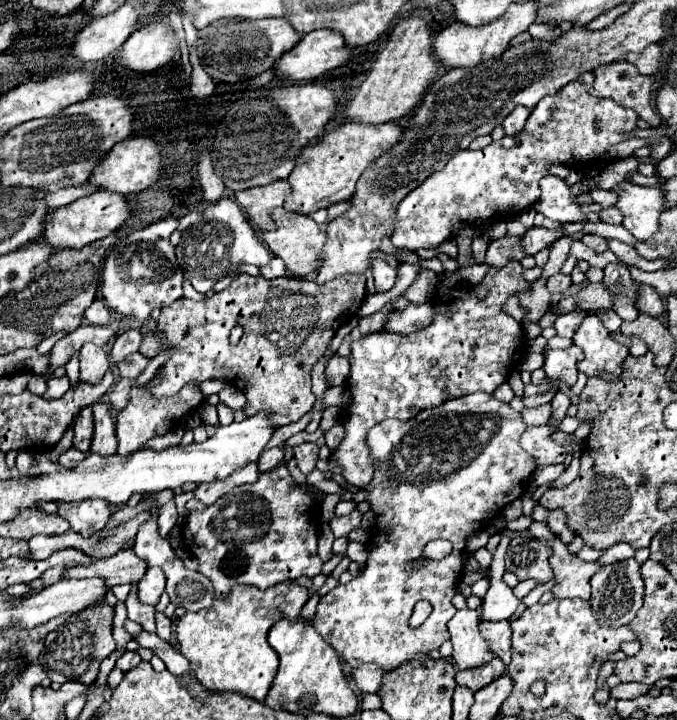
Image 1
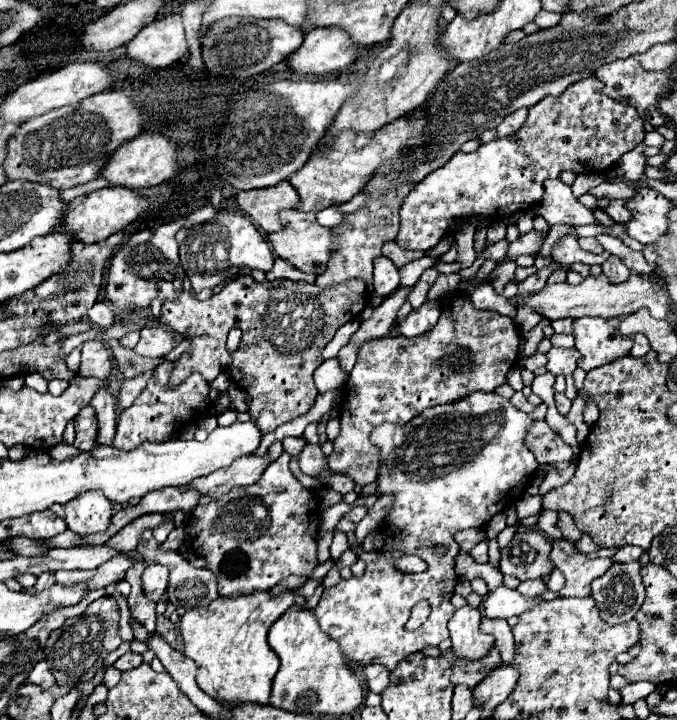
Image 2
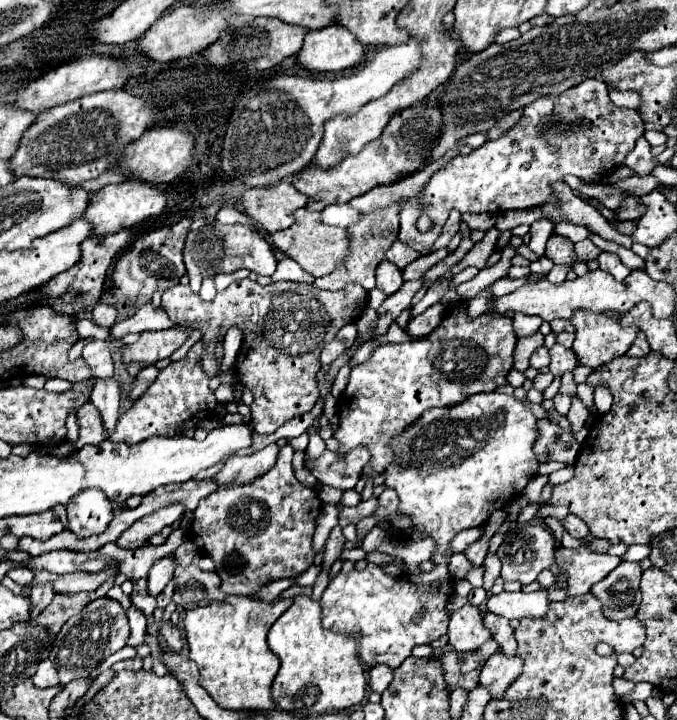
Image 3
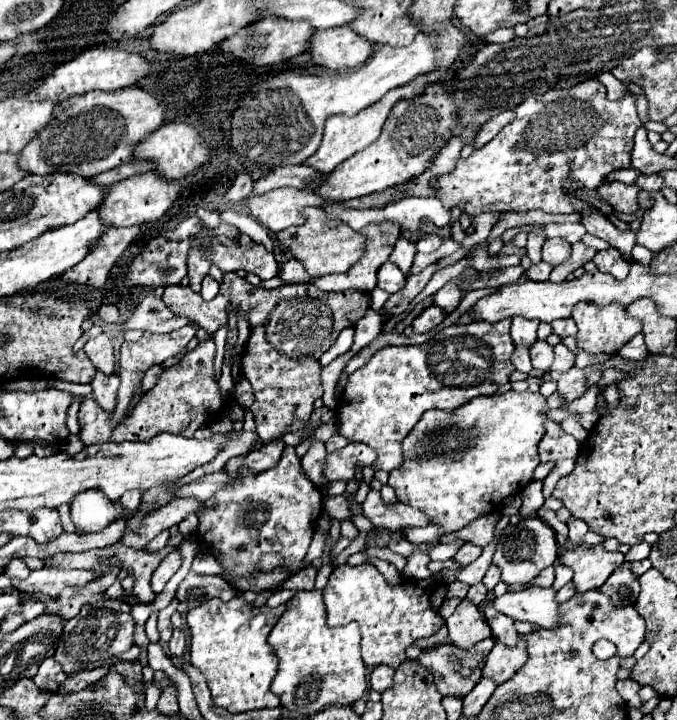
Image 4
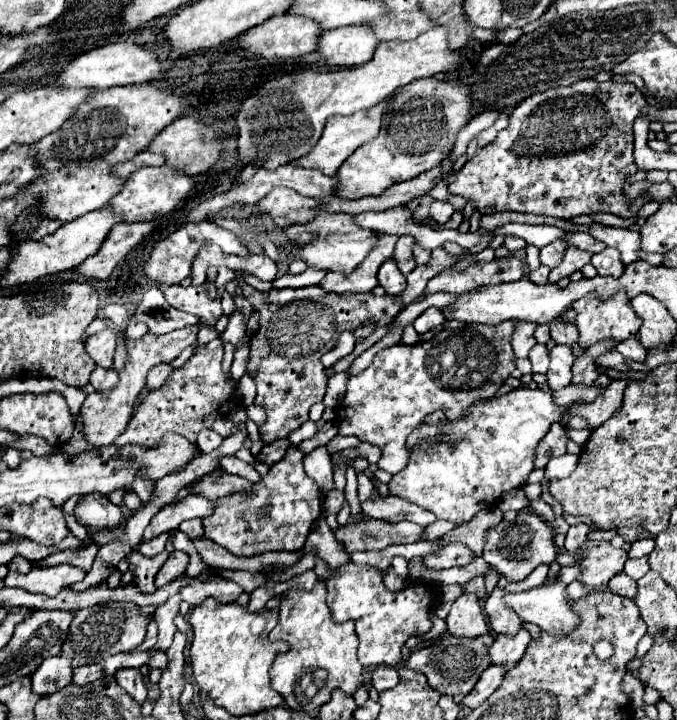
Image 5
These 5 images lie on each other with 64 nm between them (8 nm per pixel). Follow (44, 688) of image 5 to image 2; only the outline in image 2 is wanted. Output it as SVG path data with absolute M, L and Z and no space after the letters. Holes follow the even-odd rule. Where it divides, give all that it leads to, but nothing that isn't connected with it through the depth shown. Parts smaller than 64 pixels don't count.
M42 660L42 662L38 662L38 664L34 666L34 670L32 670L30 676L26 678L26 682L34 682L34 684L38 684L40 688L50 688L50 686L56 684L56 678L54 678L54 674L52 674L50 664L48 664L46 660Z

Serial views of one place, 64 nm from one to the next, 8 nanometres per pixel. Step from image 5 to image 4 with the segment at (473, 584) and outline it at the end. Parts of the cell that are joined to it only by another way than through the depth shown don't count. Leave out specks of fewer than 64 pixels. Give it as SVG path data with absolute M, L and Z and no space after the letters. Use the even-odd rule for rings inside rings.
M478 582L478 584L474 584L474 586L470 586L470 590L468 590L468 600L472 600L474 604L482 604L484 600L486 600L486 596L488 596L488 590L486 590L486 586L484 586L484 582Z

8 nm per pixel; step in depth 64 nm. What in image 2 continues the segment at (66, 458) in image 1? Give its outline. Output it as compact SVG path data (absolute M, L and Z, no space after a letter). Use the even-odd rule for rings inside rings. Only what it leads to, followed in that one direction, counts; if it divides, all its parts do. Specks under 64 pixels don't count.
M64 442L56 444L56 446L50 450L50 456L52 456L52 458L56 458L56 460L72 458L72 454L78 454L78 450L76 450L74 446L70 446L70 444L64 444Z

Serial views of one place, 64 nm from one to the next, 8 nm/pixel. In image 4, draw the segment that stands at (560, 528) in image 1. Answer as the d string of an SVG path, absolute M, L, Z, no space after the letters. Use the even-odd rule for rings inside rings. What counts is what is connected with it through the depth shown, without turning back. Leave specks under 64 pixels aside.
M570 518L568 520L568 540L572 542L572 544L578 544L582 538L584 538L584 534L588 532L588 524L586 522L582 522L582 520L576 520L576 518Z

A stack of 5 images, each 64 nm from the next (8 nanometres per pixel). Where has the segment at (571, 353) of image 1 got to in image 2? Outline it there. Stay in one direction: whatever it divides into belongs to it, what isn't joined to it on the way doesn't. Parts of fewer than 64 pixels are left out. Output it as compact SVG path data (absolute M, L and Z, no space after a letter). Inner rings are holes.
M550 348L546 368L554 376L564 374L566 378L572 378L572 372L576 370L576 350L574 348L570 348L570 350L566 350L566 348Z

